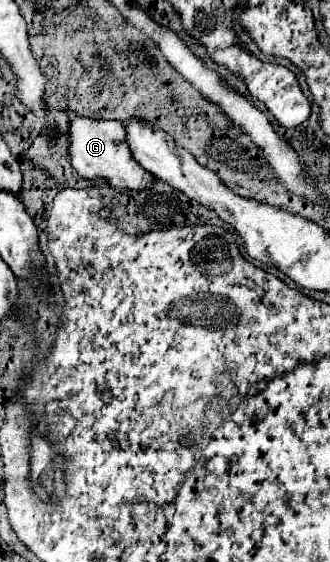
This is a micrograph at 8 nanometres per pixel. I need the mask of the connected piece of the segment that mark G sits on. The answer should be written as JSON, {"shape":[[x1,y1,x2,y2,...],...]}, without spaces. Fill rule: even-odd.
{"shape":[[64,109,68,115,68,159,70,165,78,175,84,179,106,179,110,185,114,185,120,191,132,189,146,189,152,183,152,175,146,173,132,157,126,141,124,141,124,129,122,121,96,121,82,115,72,113,70,109]]}

